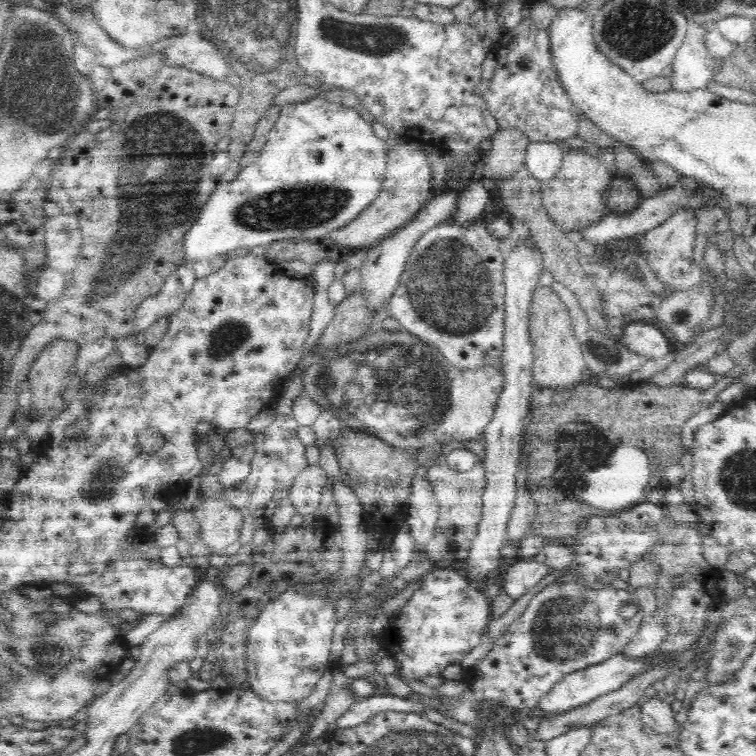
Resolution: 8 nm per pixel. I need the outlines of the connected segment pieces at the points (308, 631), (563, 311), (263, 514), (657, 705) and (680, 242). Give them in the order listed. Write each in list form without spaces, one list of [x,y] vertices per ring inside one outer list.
[[[300,587],[289,589],[266,604],[266,607],[259,612],[258,618],[254,620],[254,624],[251,624],[248,639],[245,642],[248,688],[270,703],[298,703],[306,698],[318,684],[329,664],[332,634],[339,621],[335,615],[336,611],[337,602],[334,599],[306,594]]]
[[[538,284],[532,295],[529,314],[530,341],[532,343],[534,386],[538,388],[568,389],[588,377],[580,341],[575,336],[566,305],[552,287]]]
[[[292,414],[278,415],[264,432],[254,435],[255,454],[251,459],[250,472],[236,486],[224,489],[226,501],[238,508],[244,523],[238,543],[244,547],[253,542],[253,535],[258,528],[268,525],[282,498],[290,493],[297,474],[309,464],[306,461],[306,446],[298,437],[298,423]]]
[[[658,695],[649,698],[641,708],[642,722],[660,734],[674,733],[679,731],[679,726],[674,721],[675,712],[672,711],[668,702],[658,699]]]
[[[682,208],[672,214],[660,226],[641,235],[641,254],[646,258],[652,272],[663,284],[675,291],[686,291],[694,288],[704,280],[702,271],[692,259],[694,240],[696,240],[696,215],[694,208]]]

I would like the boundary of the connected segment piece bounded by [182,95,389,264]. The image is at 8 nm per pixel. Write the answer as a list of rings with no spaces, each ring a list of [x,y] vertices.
[[[318,95],[304,102],[288,103],[282,108],[280,117],[275,126],[267,133],[268,141],[266,141],[260,156],[256,161],[242,168],[232,180],[220,180],[220,184],[215,188],[210,199],[200,209],[200,214],[196,222],[190,226],[190,230],[184,236],[184,256],[182,260],[188,262],[198,262],[202,258],[208,256],[216,256],[216,254],[226,254],[232,252],[236,248],[254,248],[254,246],[268,246],[271,242],[277,240],[317,240],[323,242],[326,234],[330,234],[333,230],[344,228],[346,224],[350,224],[358,216],[362,214],[374,200],[380,195],[383,186],[383,180],[386,178],[386,164],[388,164],[389,147],[382,139],[378,138],[369,122],[363,120],[355,108],[350,108],[341,104],[336,98],[329,95]]]

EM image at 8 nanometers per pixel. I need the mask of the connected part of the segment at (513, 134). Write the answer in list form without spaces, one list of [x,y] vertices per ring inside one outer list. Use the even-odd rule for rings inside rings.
[[[499,129],[490,137],[490,142],[492,149],[484,154],[483,178],[495,185],[511,177],[523,165],[531,140],[519,130]]]

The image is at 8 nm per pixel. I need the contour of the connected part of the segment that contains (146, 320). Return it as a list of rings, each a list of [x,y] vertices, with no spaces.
[[[180,265],[166,278],[160,291],[151,296],[147,294],[135,310],[135,334],[140,334],[159,318],[176,312],[194,286],[196,275],[191,265]]]

